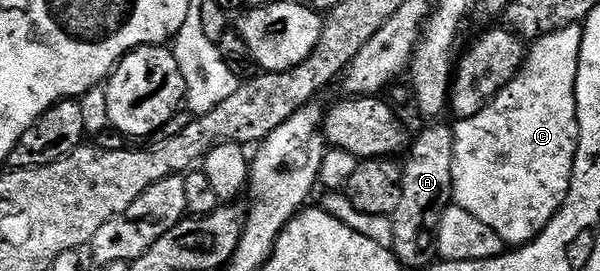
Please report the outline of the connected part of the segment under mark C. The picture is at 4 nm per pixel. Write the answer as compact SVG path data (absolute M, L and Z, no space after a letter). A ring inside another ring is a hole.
M581 25L543 34L529 47L518 75L476 116L453 123L453 205L459 206L517 248L535 238L556 216L570 191L570 177L578 147L576 72L582 43Z

